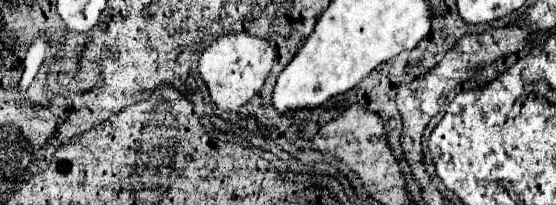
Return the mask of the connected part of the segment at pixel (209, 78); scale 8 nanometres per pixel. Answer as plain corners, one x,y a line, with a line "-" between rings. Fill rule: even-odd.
231,33
231,35
223,35
201,53
197,69
215,105
223,111
239,111
239,107
245,105
263,87
273,67
273,59
275,59
273,47
265,39
247,33

